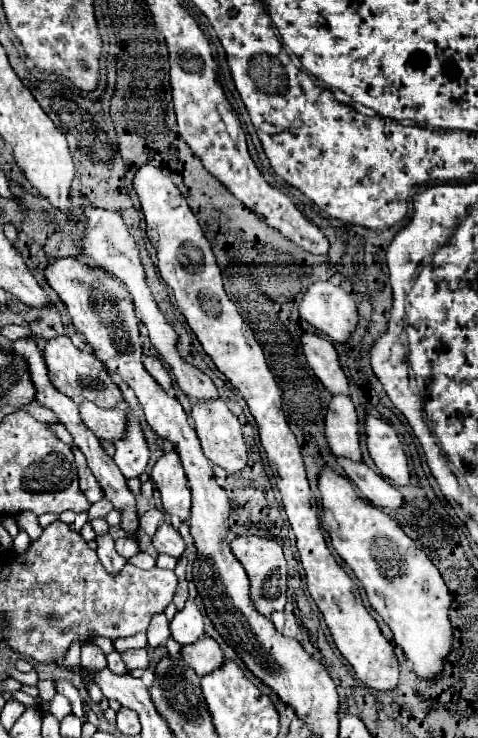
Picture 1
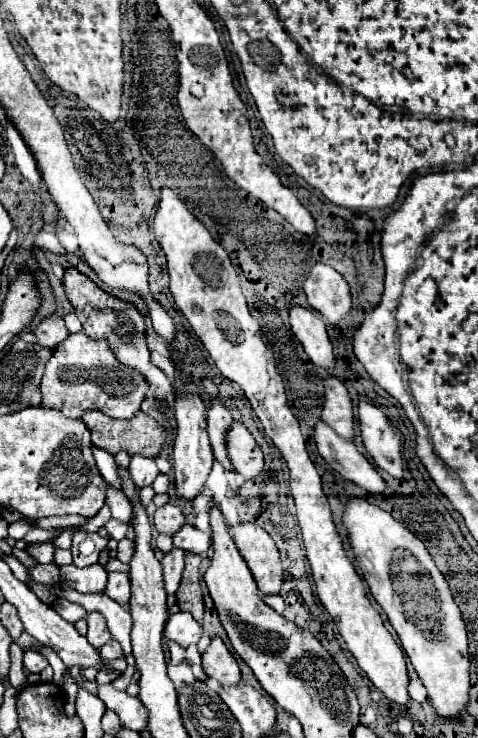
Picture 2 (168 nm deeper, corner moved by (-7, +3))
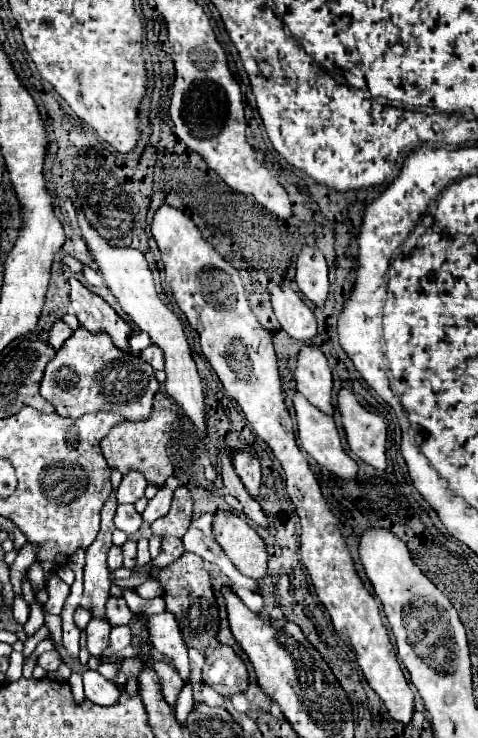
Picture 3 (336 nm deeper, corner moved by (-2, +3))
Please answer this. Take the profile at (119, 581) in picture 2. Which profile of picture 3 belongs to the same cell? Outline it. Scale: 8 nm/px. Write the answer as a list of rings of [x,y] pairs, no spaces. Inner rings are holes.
[[[110,597],[108,603],[106,603],[106,617],[108,617],[108,623],[110,623],[112,627],[128,625],[130,619],[132,619],[132,611],[128,609],[128,605],[126,605],[124,599],[114,599],[114,597]]]

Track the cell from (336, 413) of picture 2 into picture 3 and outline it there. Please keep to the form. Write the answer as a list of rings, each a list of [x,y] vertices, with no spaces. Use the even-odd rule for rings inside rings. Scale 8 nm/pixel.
[[[302,347],[302,351],[298,353],[294,381],[296,389],[308,401],[312,401],[312,405],[332,415],[332,371],[318,347]]]

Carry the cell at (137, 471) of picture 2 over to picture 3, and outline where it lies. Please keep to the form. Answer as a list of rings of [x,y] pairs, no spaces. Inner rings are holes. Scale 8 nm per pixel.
[[[128,473],[124,475],[118,491],[116,491],[116,497],[118,497],[118,503],[136,503],[140,497],[144,497],[144,491],[146,491],[146,479],[142,473]]]

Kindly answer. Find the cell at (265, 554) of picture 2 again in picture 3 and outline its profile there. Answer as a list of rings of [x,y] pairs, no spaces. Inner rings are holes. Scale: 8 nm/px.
[[[216,511],[212,529],[214,539],[220,543],[236,569],[260,581],[266,573],[268,553],[258,533],[244,519],[240,519],[240,515],[232,511]]]

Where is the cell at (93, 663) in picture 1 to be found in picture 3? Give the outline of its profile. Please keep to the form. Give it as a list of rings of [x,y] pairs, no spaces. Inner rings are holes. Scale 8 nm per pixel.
[[[110,493],[108,501],[102,507],[102,525],[96,541],[86,549],[86,567],[84,567],[84,597],[82,603],[86,609],[92,611],[94,617],[104,617],[104,605],[108,601],[110,591],[110,571],[106,565],[108,551],[112,547],[112,531],[114,527],[114,513],[118,501],[116,493]]]

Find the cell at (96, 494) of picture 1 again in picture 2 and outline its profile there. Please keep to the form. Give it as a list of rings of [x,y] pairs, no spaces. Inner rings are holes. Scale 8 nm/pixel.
[[[105,485],[107,487],[107,497],[105,497],[105,503],[109,505],[111,513],[115,519],[123,521],[123,523],[129,523],[129,517],[131,517],[131,509],[129,509],[129,501],[125,501],[125,495],[115,489],[113,485]]]

